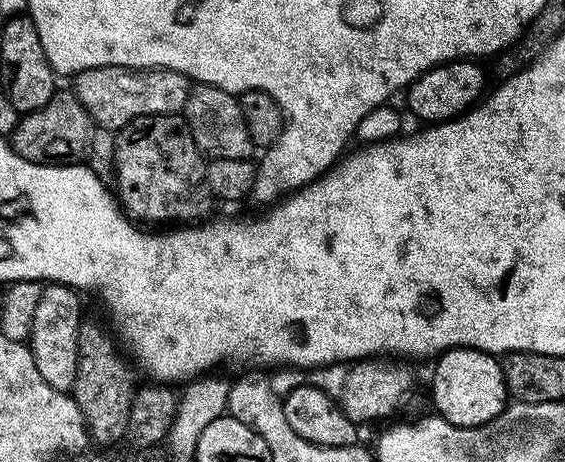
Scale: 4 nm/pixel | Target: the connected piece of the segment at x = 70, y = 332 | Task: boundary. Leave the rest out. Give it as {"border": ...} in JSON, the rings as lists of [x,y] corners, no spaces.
{"border":[[[47,283],[42,288],[37,309],[34,310],[29,346],[37,373],[45,378],[51,388],[58,391],[70,390],[75,379],[78,363],[79,324],[85,319],[80,292],[62,283]]]}

